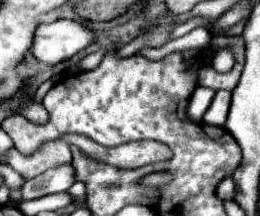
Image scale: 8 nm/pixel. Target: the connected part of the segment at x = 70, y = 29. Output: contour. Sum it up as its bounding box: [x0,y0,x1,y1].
[31,19,95,65]

